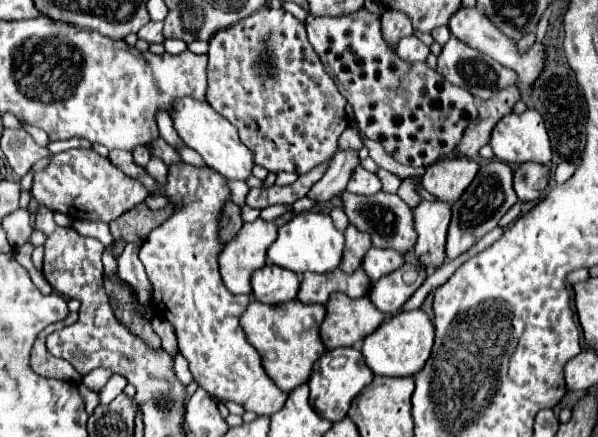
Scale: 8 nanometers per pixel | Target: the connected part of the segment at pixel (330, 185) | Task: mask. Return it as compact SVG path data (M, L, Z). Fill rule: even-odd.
M347 151L347 153L335 153L335 157L329 163L329 169L325 175L309 189L307 197L313 199L315 203L325 203L337 193L341 193L347 187L347 181L359 163L357 151Z

